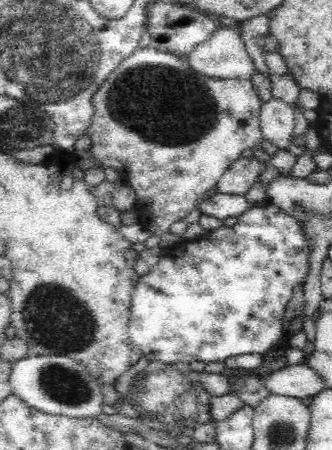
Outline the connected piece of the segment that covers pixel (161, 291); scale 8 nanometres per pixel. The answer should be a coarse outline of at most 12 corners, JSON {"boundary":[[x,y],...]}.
{"boundary":[[274,204],[164,249],[129,336],[149,362],[282,340],[307,237]]}

